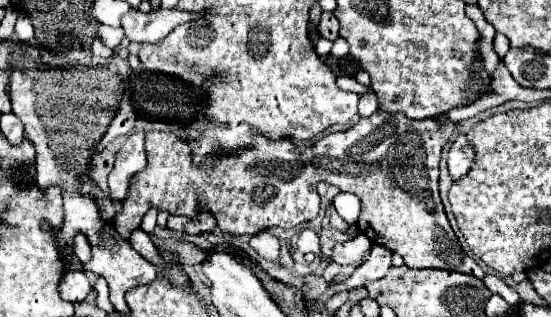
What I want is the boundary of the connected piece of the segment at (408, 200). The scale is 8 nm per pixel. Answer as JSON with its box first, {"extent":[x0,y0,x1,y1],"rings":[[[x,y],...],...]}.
{"extent":[114,111,484,279],"rings":[[[376,111],[368,119],[360,119],[352,129],[342,133],[332,133],[320,139],[320,145],[302,147],[294,145],[290,139],[268,139],[266,135],[254,135],[254,145],[232,151],[232,153],[212,153],[204,159],[202,165],[192,161],[190,143],[170,131],[148,131],[146,133],[146,155],[148,167],[140,171],[130,181],[128,197],[122,203],[122,211],[116,215],[114,225],[118,233],[128,239],[128,235],[140,227],[142,215],[150,207],[168,211],[170,215],[198,217],[200,211],[214,215],[218,227],[230,235],[256,235],[268,227],[296,227],[308,223],[318,215],[320,197],[316,193],[318,181],[334,181],[340,191],[354,193],[362,197],[362,211],[358,219],[358,229],[374,243],[398,253],[404,257],[404,263],[414,269],[450,269],[474,275],[484,279],[484,271],[478,263],[468,257],[444,213],[440,195],[438,195],[438,163],[440,151],[450,141],[454,133],[454,123],[448,119],[408,119],[404,113],[386,113]]]}

